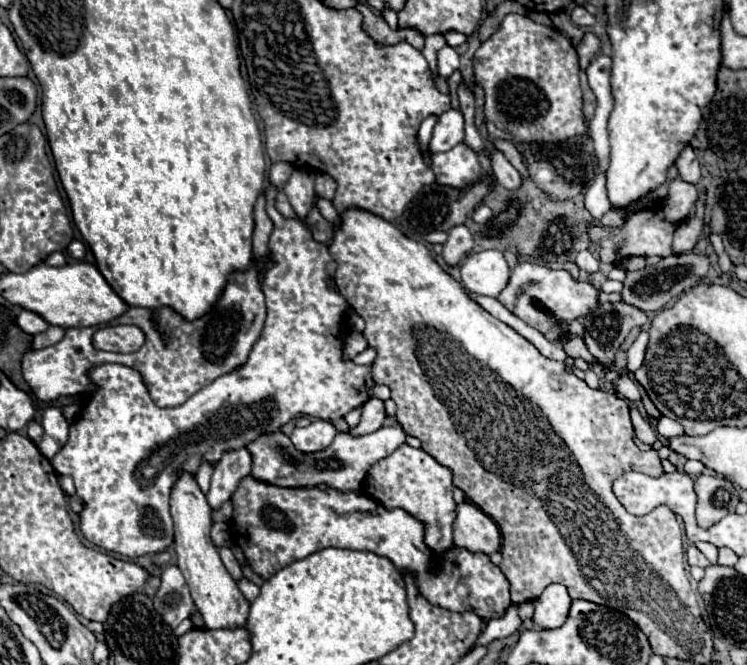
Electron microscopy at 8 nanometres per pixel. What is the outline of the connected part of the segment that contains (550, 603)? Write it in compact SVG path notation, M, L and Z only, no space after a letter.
M550 584L544 588L542 596L534 600L534 624L538 628L558 628L566 622L572 598L564 584Z

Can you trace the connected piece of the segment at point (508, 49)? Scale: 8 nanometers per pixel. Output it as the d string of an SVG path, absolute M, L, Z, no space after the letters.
M508 14L502 26L482 42L474 54L474 80L484 90L484 120L490 140L512 140L514 144L562 142L584 134L586 122L578 72L576 50L562 32L542 26L522 14Z

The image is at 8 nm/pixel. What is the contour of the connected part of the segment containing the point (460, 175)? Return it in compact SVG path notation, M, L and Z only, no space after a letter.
M460 142L448 152L432 154L432 172L436 174L438 184L464 190L468 188L468 184L480 178L482 168L476 152L464 142Z

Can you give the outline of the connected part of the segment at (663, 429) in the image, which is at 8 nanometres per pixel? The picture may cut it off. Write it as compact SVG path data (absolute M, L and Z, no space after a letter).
M662 416L662 418L658 420L656 430L658 430L658 434L664 436L664 438L678 438L678 436L684 436L682 424L680 424L680 422L674 422L672 418L666 418L666 416Z

